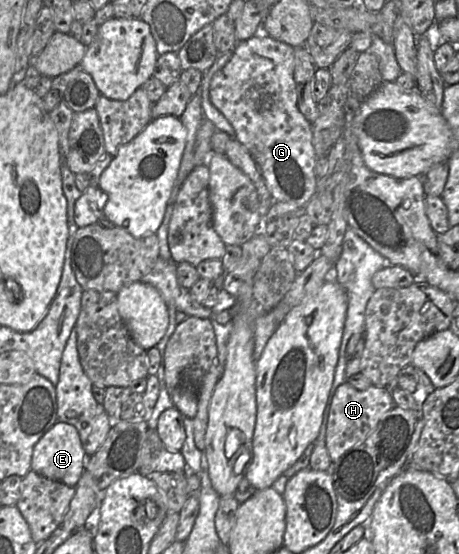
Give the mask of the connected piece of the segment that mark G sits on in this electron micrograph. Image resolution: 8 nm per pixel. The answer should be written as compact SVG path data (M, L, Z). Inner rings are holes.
M260 32L238 42L230 60L212 77L211 103L226 117L235 130L235 139L243 144L256 162L273 201L287 202L304 208L316 193L314 172L317 155L312 143L312 124L300 112L294 80L294 47Z

